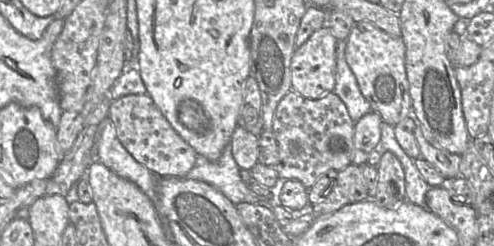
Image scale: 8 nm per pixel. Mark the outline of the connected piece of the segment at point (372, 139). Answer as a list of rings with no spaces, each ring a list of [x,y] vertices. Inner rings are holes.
[[[371,111],[354,123],[352,163],[362,166],[367,163],[369,154],[380,149],[381,117]]]

